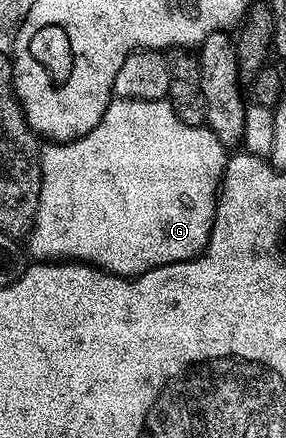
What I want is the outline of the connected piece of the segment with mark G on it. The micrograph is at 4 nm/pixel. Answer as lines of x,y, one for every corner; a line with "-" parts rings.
120,97
112,100
111,106
105,111
105,115
101,115
101,123
97,123
97,127
93,127
93,131
89,131
84,137
78,137
72,141
60,141
58,143
47,143
42,146
39,158
41,159
41,175
43,176
43,186
41,187
41,195
39,196
39,206
35,212
35,223
29,230
29,238
31,237
31,249
29,245
29,253
35,259
54,259
60,263
65,261
78,261
93,265
97,269
104,269
106,273
115,273
119,277
137,277
145,271
153,271
157,267
165,267
169,263
181,263
199,256
204,249
207,248
207,240
211,235
211,228
215,219
215,202
219,200
219,190
223,184
223,171
227,168
228,150
217,139
217,135
212,133
210,129
203,125
190,125
180,119
173,111
170,101
164,99
162,101
138,101
137,99
125,99

